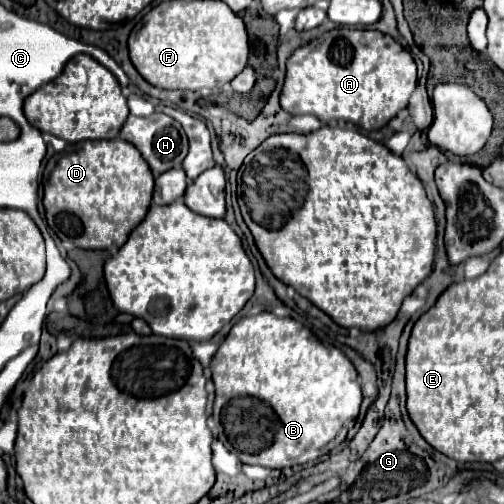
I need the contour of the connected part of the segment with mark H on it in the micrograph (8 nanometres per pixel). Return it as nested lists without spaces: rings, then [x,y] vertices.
[[[156,112],[148,118],[128,116],[120,136],[140,150],[144,160],[150,164],[154,176],[166,172],[166,170],[172,170],[172,168],[182,168],[182,162],[188,154],[188,138],[186,138],[186,132],[180,126],[180,122],[176,122],[172,116],[166,116],[160,112]]]

